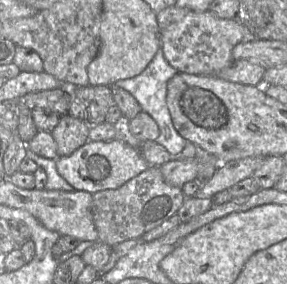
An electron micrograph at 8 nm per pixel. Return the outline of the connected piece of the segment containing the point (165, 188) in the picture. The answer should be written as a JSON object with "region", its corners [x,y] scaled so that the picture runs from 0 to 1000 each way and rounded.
{"region":[[[523,585],[415,662],[321,683],[321,764],[341,845],[390,870],[449,842],[484,842],[610,757],[645,701],[631,662],[575,641],[557,588]]]}

